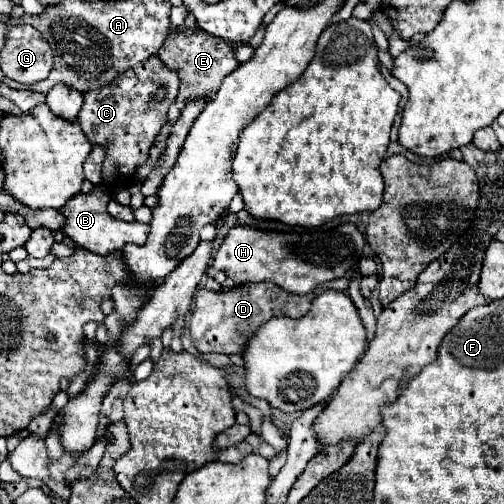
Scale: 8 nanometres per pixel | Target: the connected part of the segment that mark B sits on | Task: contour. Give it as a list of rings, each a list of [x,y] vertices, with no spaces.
[[[97,186],[91,194],[77,194],[65,208],[61,208],[61,214],[65,218],[65,226],[61,232],[71,238],[79,248],[85,248],[93,254],[109,254],[113,250],[121,250],[125,244],[143,244],[145,236],[149,232],[149,224],[141,222],[121,222],[107,212],[107,200],[109,196],[103,194],[103,186]]]

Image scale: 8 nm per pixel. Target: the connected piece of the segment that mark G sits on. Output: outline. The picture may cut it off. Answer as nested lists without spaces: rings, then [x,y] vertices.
[[[15,26],[7,32],[1,50],[1,70],[19,82],[39,82],[51,72],[53,52],[33,26]]]

